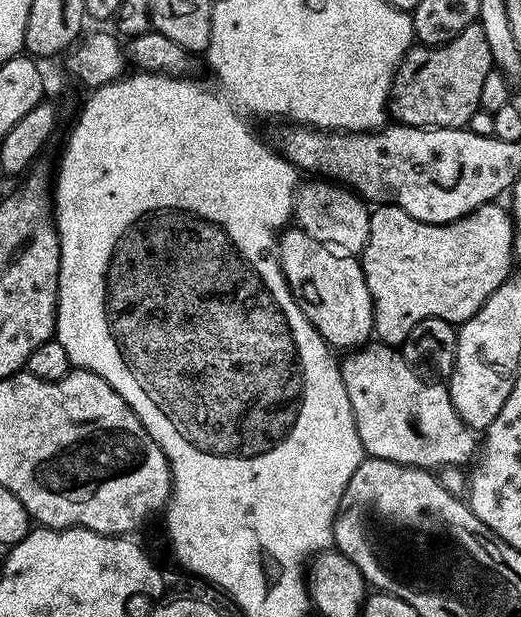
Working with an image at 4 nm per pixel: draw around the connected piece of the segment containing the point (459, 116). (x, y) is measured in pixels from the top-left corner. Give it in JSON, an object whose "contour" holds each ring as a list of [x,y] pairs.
{"contour":[[[478,21],[462,29],[447,43],[413,45],[405,52],[404,59],[396,68],[396,76],[392,79],[392,88],[388,92],[388,115],[405,127],[467,128],[470,117],[481,110],[482,84],[492,70],[494,64],[490,45],[487,44],[486,33],[482,33],[482,25]]]}

